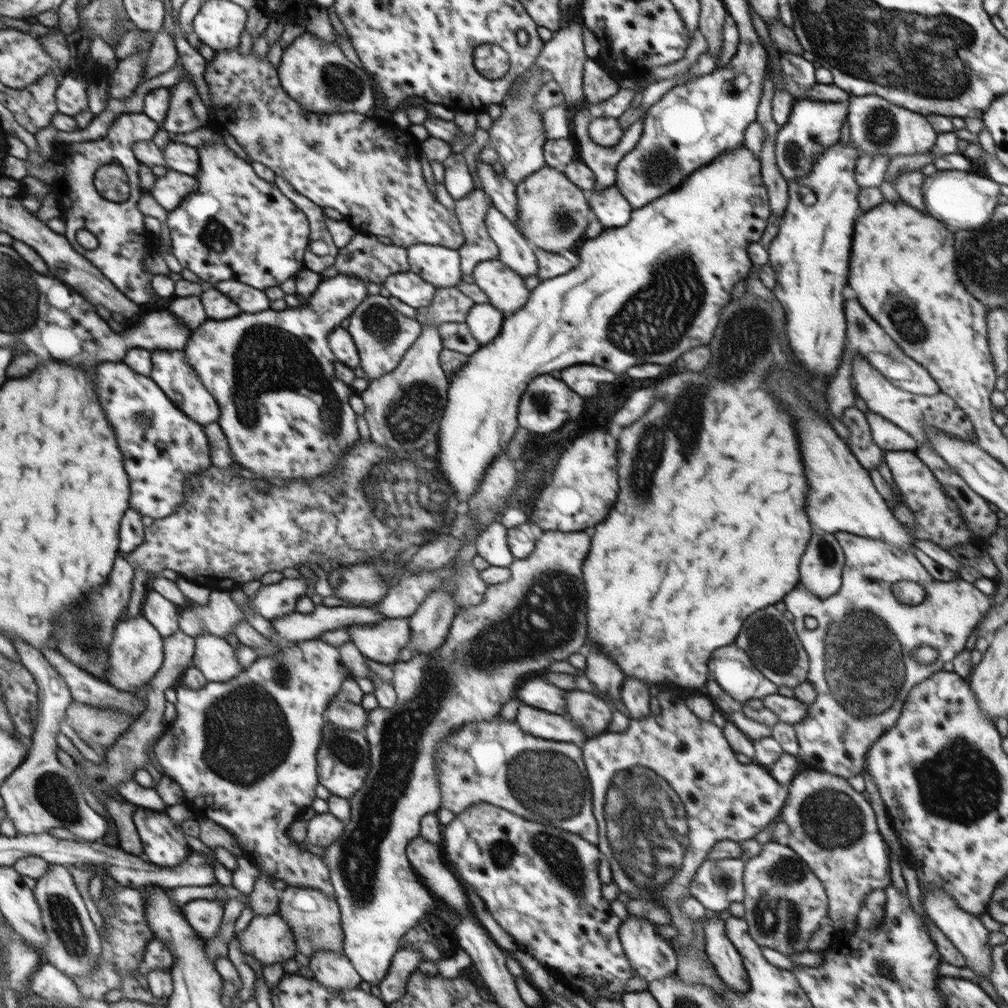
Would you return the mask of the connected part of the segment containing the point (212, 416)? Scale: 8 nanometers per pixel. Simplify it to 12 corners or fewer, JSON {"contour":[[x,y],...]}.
{"contour":[[183,350],[151,351],[151,379],[203,426],[222,410]]}

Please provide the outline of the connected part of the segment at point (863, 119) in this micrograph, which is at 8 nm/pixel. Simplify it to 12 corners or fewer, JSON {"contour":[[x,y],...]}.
{"contour":[[878,95],[849,96],[861,154],[924,154],[939,134]]}

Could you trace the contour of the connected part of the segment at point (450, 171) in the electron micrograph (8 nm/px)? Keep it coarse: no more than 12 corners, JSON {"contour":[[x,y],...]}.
{"contour":[[464,155],[442,163],[443,185],[456,201],[475,188]]}

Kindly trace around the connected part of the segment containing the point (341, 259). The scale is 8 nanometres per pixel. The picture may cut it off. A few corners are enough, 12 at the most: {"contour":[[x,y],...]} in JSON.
{"contour":[[357,232],[333,264],[383,284],[409,270],[407,249]]}

